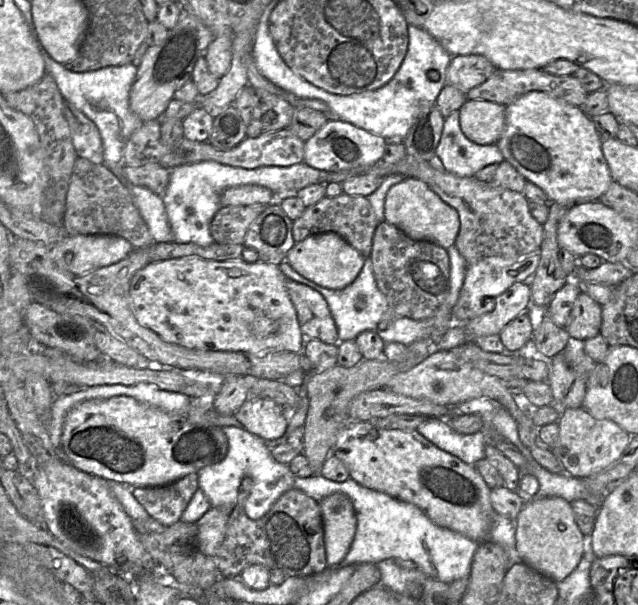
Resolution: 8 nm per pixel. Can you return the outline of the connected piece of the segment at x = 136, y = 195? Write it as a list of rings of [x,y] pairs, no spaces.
[[[105,164],[105,165],[108,166],[110,170],[116,175],[116,177],[119,178],[127,186],[132,196],[134,204],[138,208],[140,215],[145,221],[150,231],[150,234],[152,235],[153,241],[155,243],[174,241],[173,233],[168,220],[168,215],[166,212],[162,195],[156,194],[145,187],[133,185],[126,181],[122,173],[122,169],[125,166],[124,164]]]

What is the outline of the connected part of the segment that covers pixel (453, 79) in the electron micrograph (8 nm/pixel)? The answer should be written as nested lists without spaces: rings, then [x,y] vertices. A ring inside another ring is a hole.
[[[481,55],[452,56],[447,69],[446,84],[467,93],[485,82],[495,70],[495,66]]]

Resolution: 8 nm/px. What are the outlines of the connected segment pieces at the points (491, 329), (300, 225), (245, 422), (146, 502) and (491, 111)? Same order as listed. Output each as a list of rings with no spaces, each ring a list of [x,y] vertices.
[[[516,282],[495,298],[493,311],[482,314],[464,323],[468,342],[482,336],[500,334],[504,327],[531,305],[531,290],[528,282]]]
[[[342,193],[336,197],[325,196],[316,204],[310,207],[306,207],[304,213],[293,221],[293,238],[295,240],[295,243],[297,243],[314,234],[335,232],[341,236],[349,245],[351,245],[365,258],[367,258],[371,254],[373,234],[379,223],[380,221],[377,219],[367,197],[364,197],[362,195],[347,195],[345,193]]]
[[[250,396],[233,416],[251,434],[266,441],[285,442],[290,413],[272,399]]]
[[[198,473],[185,475],[164,486],[131,488],[133,497],[149,517],[164,528],[181,521],[184,510],[198,490]]]
[[[466,100],[459,109],[462,132],[476,144],[496,144],[505,128],[505,107],[485,100]]]

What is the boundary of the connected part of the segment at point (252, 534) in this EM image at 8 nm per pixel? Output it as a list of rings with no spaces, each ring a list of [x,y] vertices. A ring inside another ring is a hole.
[[[291,489],[282,494],[270,510],[258,520],[248,518],[241,507],[232,508],[224,540],[214,559],[221,578],[239,578],[242,571],[252,565],[261,565],[268,570],[281,570],[286,577],[308,578],[325,571],[328,565],[319,502],[298,489]]]

